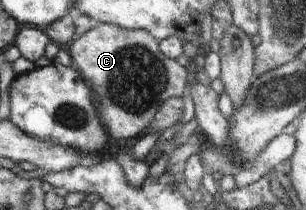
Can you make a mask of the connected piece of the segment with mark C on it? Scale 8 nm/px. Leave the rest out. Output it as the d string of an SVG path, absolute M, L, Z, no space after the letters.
M100 23L84 32L81 38L74 39L69 48L68 53L73 59L73 67L91 86L96 97L96 107L101 114L101 122L109 130L113 141L121 142L137 138L151 127L155 114L167 99L180 98L186 94L186 86L190 80L189 71L177 61L165 56L159 43L145 30L129 30L109 23Z

